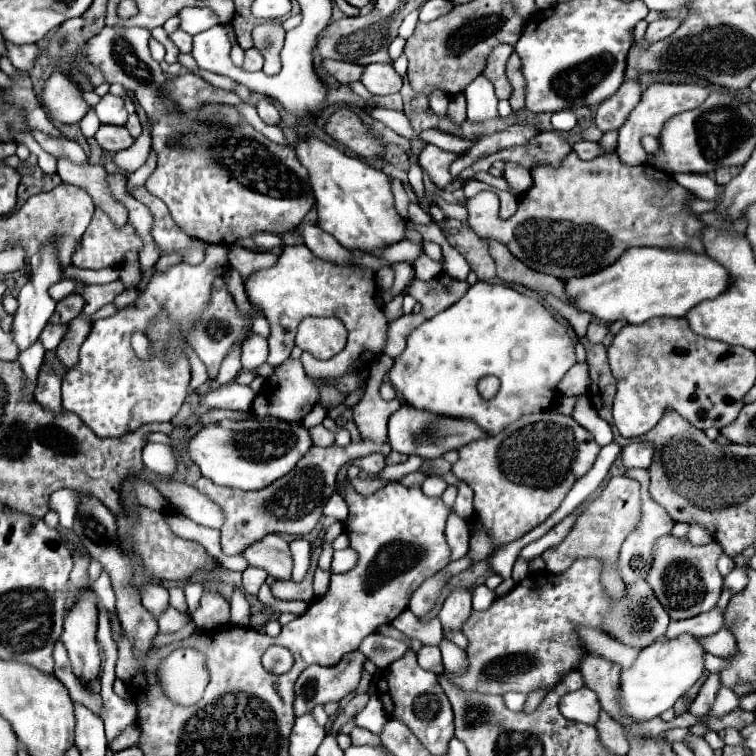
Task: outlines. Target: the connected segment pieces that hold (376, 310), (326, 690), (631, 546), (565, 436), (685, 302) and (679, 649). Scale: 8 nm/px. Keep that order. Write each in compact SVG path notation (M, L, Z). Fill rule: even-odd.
M294 245L294 247L284 247L274 267L262 269L250 275L244 287L246 287L250 301L256 303L256 307L264 309L266 319L270 323L272 333L268 339L270 343L268 363L274 367L284 363L290 357L292 347L294 347L296 327L304 317L308 315L338 317L346 325L348 343L344 347L344 355L336 355L328 360L318 360L310 353L303 352L300 357L306 373L320 387L318 403L324 405L328 411L336 409L346 399L342 391L336 391L336 379L340 375L346 375L348 371L356 371L356 367L370 365L368 361L374 361L376 355L384 351L388 319L382 307L376 305L378 287L376 287L374 271L370 267L364 267L364 265L340 267L336 263L328 263L326 259L312 255L312 251L304 245Z
M352 651L336 667L310 665L304 669L296 681L294 715L306 715L320 703L340 701L352 693L360 683L364 661L366 657L360 651Z
M628 469L626 475L632 477L632 479L636 479L636 481L640 481L640 485L642 485L642 519L640 519L640 525L626 537L626 541L624 541L622 549L620 549L618 561L616 561L616 567L618 567L620 575L622 575L622 579L624 579L626 583L632 583L632 581L644 579L644 577L648 575L650 565L652 565L652 545L654 545L654 541L656 541L658 537L670 533L674 521L672 521L672 517L664 511L664 507L660 507L658 503L654 503L654 501L650 499L650 493L648 493L648 469Z
M554 411L522 415L498 435L462 447L452 471L472 487L474 515L482 525L482 529L470 537L470 557L484 561L496 543L516 541L546 521L548 515L558 509L574 481L592 469L600 449L588 429L578 425L570 415ZM484 533L494 541L484 541Z
M634 247L628 249L612 267L598 271L596 275L576 277L566 281L566 293L576 301L586 313L592 313L602 323L612 323L618 319L626 319L628 323L646 323L654 317L684 317L692 307L706 299L716 299L730 287L730 273L716 259L706 253L694 251L676 251L676 249L660 249L660 247Z
M678 635L676 639L658 639L650 647L642 649L630 669L622 671L620 701L626 715L648 721L670 709L704 673L704 647L696 635Z

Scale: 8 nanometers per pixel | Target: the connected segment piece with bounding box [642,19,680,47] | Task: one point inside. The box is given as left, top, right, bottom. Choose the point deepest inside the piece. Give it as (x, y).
(661, 29)

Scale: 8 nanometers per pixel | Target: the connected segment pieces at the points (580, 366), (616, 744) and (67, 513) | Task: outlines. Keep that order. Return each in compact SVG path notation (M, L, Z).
M576 363L558 385L562 395L584 395L588 391L588 363Z
M602 711L598 723L596 723L596 729L600 731L600 739L602 743L608 747L608 751L612 753L620 753L620 755L626 755L628 753L628 739L624 735L624 729L620 723L616 723L610 715L606 715Z
M60 489L60 491L52 493L50 509L54 509L60 515L60 525L64 525L68 529L74 525L80 499L82 499L82 495L72 489Z

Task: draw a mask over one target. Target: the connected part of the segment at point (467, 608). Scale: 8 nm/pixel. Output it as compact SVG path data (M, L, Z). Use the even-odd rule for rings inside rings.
M456 589L450 593L450 597L444 601L444 607L440 609L438 617L442 621L444 637L452 631L460 631L460 627L466 623L468 615L472 613L472 601L470 593L464 589Z

